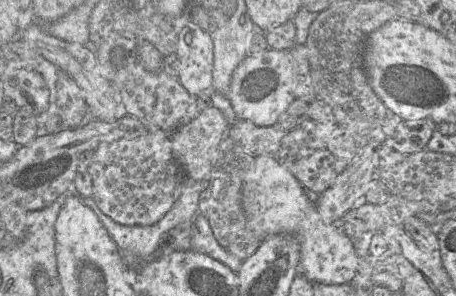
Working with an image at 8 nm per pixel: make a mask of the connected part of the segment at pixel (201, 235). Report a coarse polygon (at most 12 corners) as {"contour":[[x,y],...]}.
{"contour":[[192,220],[191,249],[238,272],[243,260],[223,249],[208,220]]}

